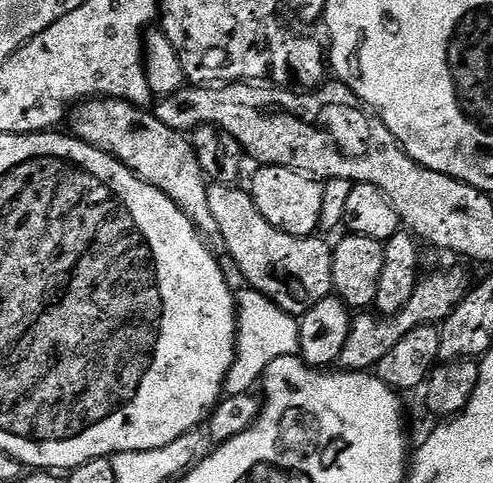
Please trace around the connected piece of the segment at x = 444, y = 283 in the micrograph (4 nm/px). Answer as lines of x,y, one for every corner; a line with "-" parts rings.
441,269
430,277
422,276
414,289
411,299
404,304
398,314
390,317
380,316
373,311
361,311
353,317
351,331
348,332
347,342
340,352
338,366
346,372
368,372
376,368
380,359
387,355
395,344
399,343
415,327
424,325
440,326
441,322
459,307
459,303
469,294
471,280
461,269

